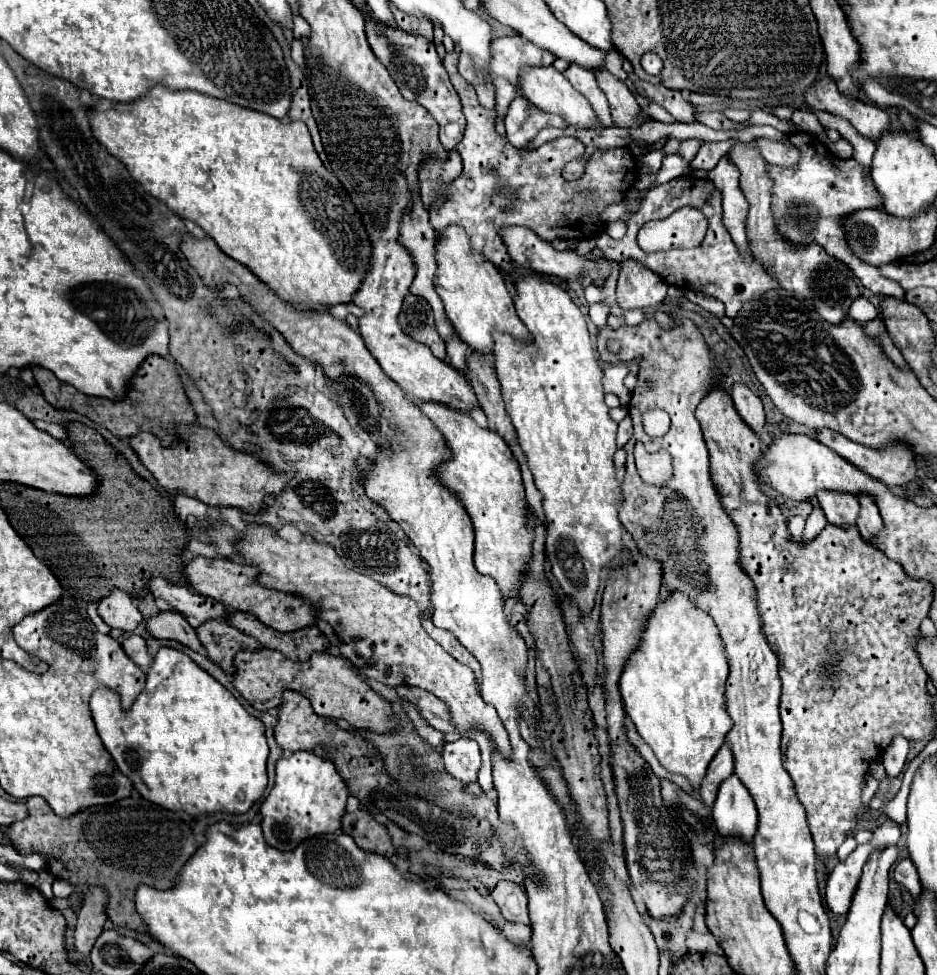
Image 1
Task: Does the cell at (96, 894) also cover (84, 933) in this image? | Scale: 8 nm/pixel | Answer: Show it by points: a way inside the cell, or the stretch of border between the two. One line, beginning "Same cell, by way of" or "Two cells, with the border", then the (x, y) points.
Same cell, by way of (89, 914)

